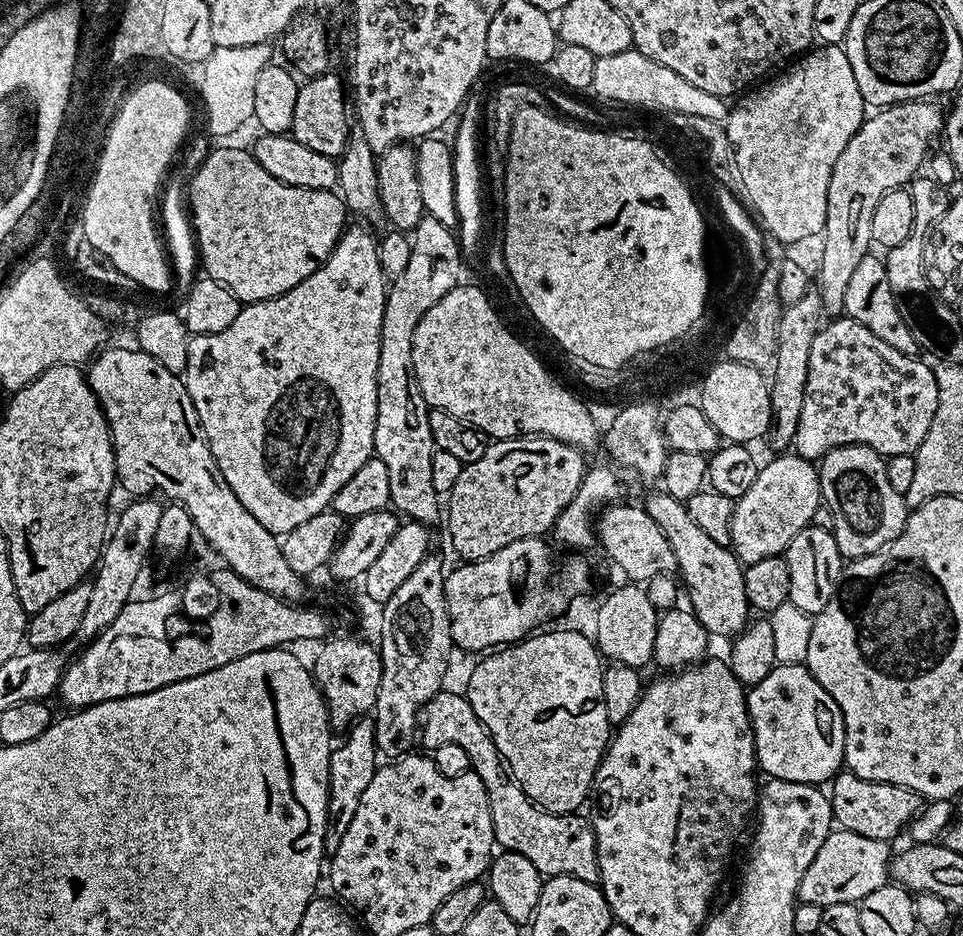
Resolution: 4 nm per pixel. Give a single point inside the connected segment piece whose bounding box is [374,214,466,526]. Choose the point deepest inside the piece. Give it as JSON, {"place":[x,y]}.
{"place":[402,441]}

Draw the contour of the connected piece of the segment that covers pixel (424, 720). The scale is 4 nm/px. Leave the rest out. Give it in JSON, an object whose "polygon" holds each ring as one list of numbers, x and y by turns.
{"polygon":[[441,690,430,703,424,705,418,725,419,747,431,750,454,742,454,746,462,746,462,750,466,750,472,763,471,771,476,772,478,778,482,778,482,786,486,786,494,841,503,851,522,854,522,858,528,859,545,878,573,876,582,878,582,882,599,885,598,850,591,823,585,817,583,820,580,814,548,812,533,804,500,759,494,738,486,726,482,726,478,714,474,714,474,706,470,706,467,695,460,693,459,696,448,691]]}

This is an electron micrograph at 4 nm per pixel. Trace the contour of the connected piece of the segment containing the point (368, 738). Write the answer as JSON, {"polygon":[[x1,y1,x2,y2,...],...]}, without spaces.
{"polygon":[[363,716,353,721,352,727,347,729,345,740,340,745,335,745,330,758,330,778,328,779,328,804,326,838,324,839,324,851,331,854,338,850,350,821,358,808,358,802,363,791,374,778,379,751,376,747,376,722,373,717]]}

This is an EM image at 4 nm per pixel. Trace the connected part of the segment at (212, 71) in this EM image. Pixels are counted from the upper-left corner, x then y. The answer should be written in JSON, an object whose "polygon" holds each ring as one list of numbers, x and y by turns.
{"polygon":[[271,43,230,46,229,48,215,47,210,58,204,60,202,65,204,73,200,76,200,96,204,99,204,112,208,115,209,129,207,128,207,131,213,137,228,136,231,132,238,131,244,123,252,120,254,81,273,59,272,48]]}

